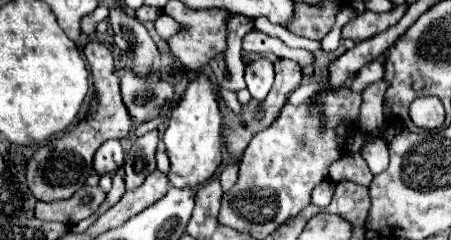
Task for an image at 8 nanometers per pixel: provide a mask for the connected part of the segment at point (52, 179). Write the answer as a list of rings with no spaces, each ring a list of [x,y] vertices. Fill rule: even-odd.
[[[88,42],[84,48],[84,54],[92,68],[94,88],[96,88],[96,94],[100,96],[100,106],[98,106],[98,112],[94,116],[88,114],[86,120],[74,128],[74,132],[68,132],[62,138],[50,140],[46,146],[38,148],[36,154],[32,156],[32,160],[28,162],[26,182],[32,190],[32,194],[42,202],[70,198],[90,176],[92,158],[94,158],[96,148],[100,148],[110,138],[124,138],[130,132],[132,120],[120,98],[120,80],[114,74],[112,52],[100,42]]]

